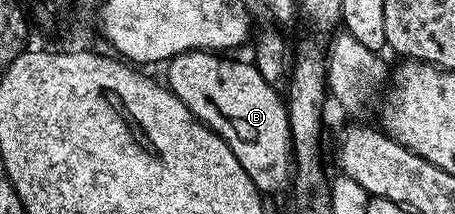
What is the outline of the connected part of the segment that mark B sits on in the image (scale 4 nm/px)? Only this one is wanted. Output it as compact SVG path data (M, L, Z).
M187 50L175 54L167 63L166 85L190 108L200 122L205 122L238 156L238 164L246 168L246 176L261 195L269 196L289 185L294 170L292 133L288 108L275 85L263 79L251 62L239 62L236 56L225 56L210 50Z

